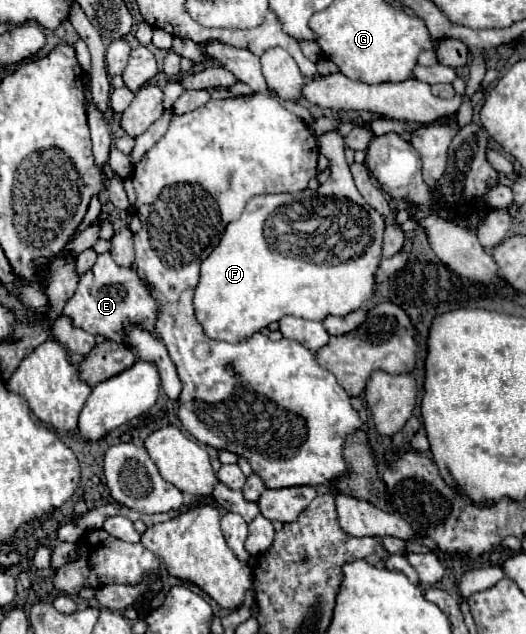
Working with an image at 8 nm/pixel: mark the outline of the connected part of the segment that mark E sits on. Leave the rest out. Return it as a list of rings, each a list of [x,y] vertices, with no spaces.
[[[103,253],[97,257],[97,263],[89,273],[85,273],[79,279],[77,291],[67,301],[65,315],[73,319],[73,323],[85,331],[95,331],[97,335],[109,335],[111,341],[127,345],[127,325],[137,325],[143,331],[149,331],[153,337],[155,333],[155,321],[157,321],[157,303],[151,297],[149,287],[141,281],[137,269],[131,267],[119,267],[109,253]]]

